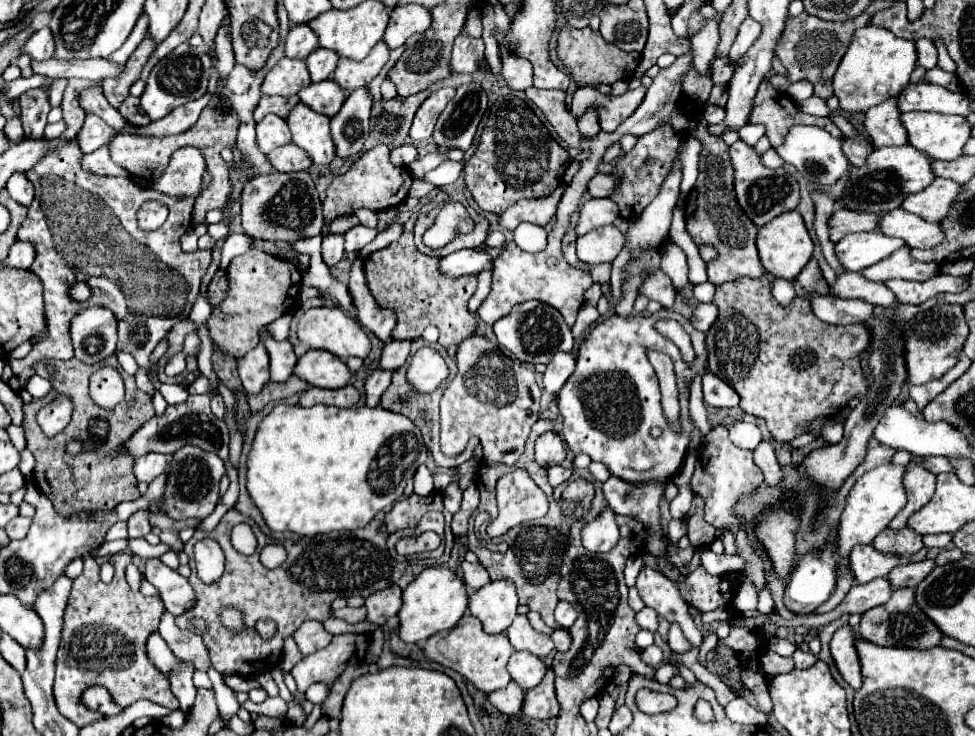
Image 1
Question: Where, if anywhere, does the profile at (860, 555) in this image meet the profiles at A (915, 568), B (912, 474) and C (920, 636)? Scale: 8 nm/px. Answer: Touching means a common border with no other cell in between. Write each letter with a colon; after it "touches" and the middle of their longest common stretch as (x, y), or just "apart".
A: touches (894, 567)
B: apart
C: apart

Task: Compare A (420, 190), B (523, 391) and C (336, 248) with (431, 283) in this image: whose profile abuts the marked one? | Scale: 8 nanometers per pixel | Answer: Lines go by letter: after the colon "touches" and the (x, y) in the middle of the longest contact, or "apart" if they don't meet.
A: apart
B: touches (465, 337)
C: apart

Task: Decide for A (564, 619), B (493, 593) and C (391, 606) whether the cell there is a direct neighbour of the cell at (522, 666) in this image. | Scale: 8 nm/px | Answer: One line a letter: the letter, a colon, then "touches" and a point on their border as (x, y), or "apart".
A: apart
B: apart
C: apart

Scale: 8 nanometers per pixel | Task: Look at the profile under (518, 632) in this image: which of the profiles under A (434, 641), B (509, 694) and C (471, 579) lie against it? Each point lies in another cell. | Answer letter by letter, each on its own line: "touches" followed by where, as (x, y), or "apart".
A: touches (509, 641)
B: apart
C: apart

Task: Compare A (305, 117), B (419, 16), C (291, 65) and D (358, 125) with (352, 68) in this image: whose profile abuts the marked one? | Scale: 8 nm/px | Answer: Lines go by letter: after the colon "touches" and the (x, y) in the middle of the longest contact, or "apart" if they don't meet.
A: apart
B: touches (386, 43)
C: apart
D: touches (359, 87)

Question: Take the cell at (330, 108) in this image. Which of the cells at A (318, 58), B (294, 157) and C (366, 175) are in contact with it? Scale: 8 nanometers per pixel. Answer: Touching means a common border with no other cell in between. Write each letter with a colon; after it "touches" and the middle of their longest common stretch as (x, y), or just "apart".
A: touches (322, 79)
B: apart
C: apart

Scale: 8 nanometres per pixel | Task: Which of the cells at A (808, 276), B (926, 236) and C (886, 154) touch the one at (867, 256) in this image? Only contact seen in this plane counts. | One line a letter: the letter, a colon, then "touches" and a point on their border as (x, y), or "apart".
A: apart
B: touches (892, 235)
C: apart

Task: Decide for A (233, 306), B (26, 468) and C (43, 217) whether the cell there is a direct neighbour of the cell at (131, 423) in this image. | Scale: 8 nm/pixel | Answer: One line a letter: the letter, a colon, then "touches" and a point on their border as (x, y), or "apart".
A: apart
B: touches (33, 456)
C: touches (49, 360)

